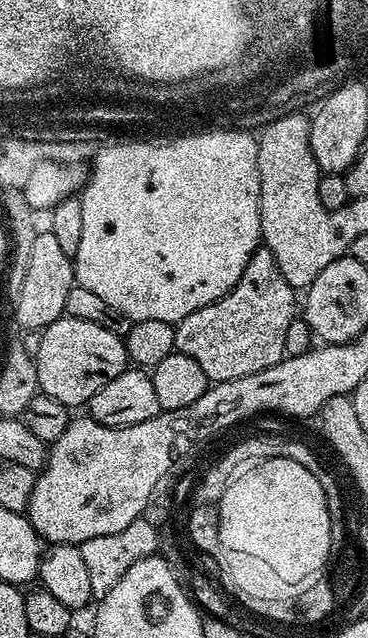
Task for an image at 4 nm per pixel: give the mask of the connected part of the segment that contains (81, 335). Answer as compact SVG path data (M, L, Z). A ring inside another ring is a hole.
M63 316L42 331L36 365L39 391L68 408L75 408L81 402L89 403L90 397L100 392L108 380L116 380L120 372L127 370L128 355L123 335L88 324L88 320Z

